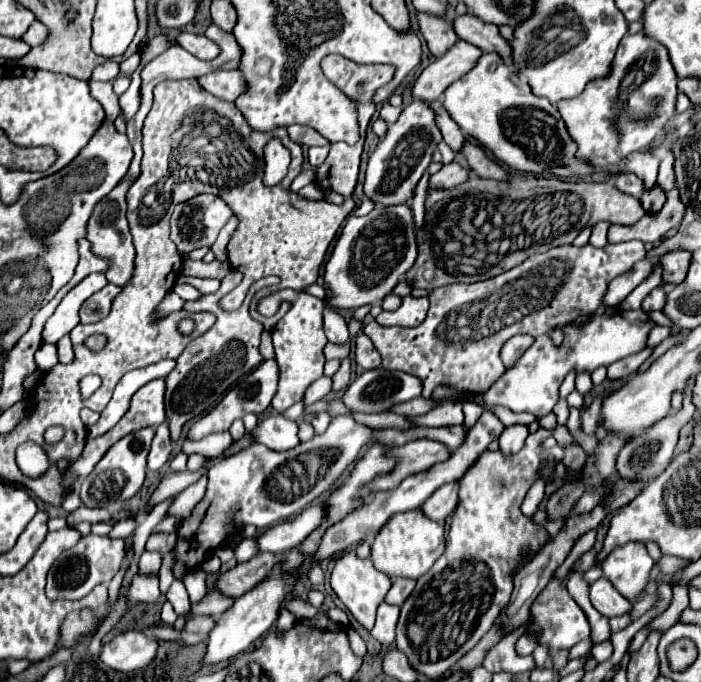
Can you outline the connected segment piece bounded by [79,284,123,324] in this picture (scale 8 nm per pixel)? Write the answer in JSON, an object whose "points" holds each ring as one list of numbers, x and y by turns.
{"points":[[107,284,103,290,95,292,93,296,89,296,83,306,81,306,81,322,83,324,91,324,91,322,99,322,101,318,105,318,111,310,111,302,113,298,121,292,121,286,115,284]]}

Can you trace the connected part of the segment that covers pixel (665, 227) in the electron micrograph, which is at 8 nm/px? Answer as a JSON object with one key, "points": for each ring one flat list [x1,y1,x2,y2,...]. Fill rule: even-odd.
{"points":[[673,188,667,192,667,202,659,212,645,214,637,224,633,226,609,226,609,242,627,242,627,240,641,240,641,242,657,242,663,238,669,230,675,228,681,222,685,212,685,204,679,202,679,190]]}

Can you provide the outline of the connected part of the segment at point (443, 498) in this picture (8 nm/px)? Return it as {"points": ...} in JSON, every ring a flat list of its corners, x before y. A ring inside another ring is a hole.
{"points":[[459,482,445,484,443,488,435,490,425,502,423,508,419,508,427,518,435,522,445,522,445,518,455,510,457,506,457,492,459,492]]}

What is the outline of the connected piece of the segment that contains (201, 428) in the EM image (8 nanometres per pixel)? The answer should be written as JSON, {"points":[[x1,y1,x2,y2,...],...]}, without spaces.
{"points":[[265,360,261,366,257,366,237,388,233,388,231,392,225,394,225,398,217,404,217,408,213,408,207,416,203,416,201,420,197,420,191,430,189,430,189,440,201,440,209,434,215,434,215,432,225,432,229,430,229,426,233,424,233,420,237,418,243,418,247,412,253,412,253,414,261,414,273,400,275,392,277,392,277,378,279,378,279,368,277,368,277,362,275,360]]}

